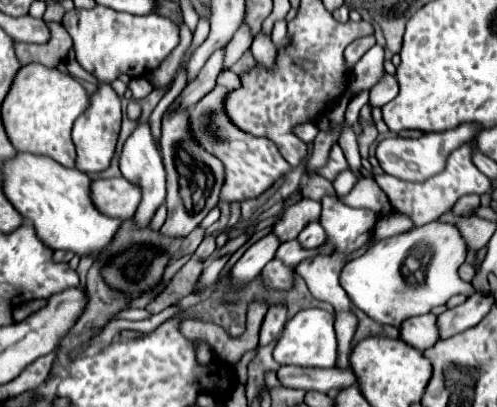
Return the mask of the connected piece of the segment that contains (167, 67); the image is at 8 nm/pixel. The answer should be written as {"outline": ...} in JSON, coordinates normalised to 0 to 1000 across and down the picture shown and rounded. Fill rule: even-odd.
{"outline":[[[368,59],[368,64],[364,64],[364,103],[360,103],[360,113],[356,113],[356,118],[348,123],[348,133],[336,138],[336,147],[328,147],[328,157],[324,157],[320,167],[312,167],[312,172],[304,177],[304,187],[300,187],[300,197],[308,197],[308,201],[304,201],[308,216],[332,216],[332,211],[340,211],[340,206],[348,201],[352,177],[356,177],[356,167],[360,167],[360,157],[364,157],[364,143],[368,143],[368,133],[376,128],[376,118],[380,118],[380,108],[384,108],[384,93],[388,93],[388,84],[384,84],[380,69]]]}

